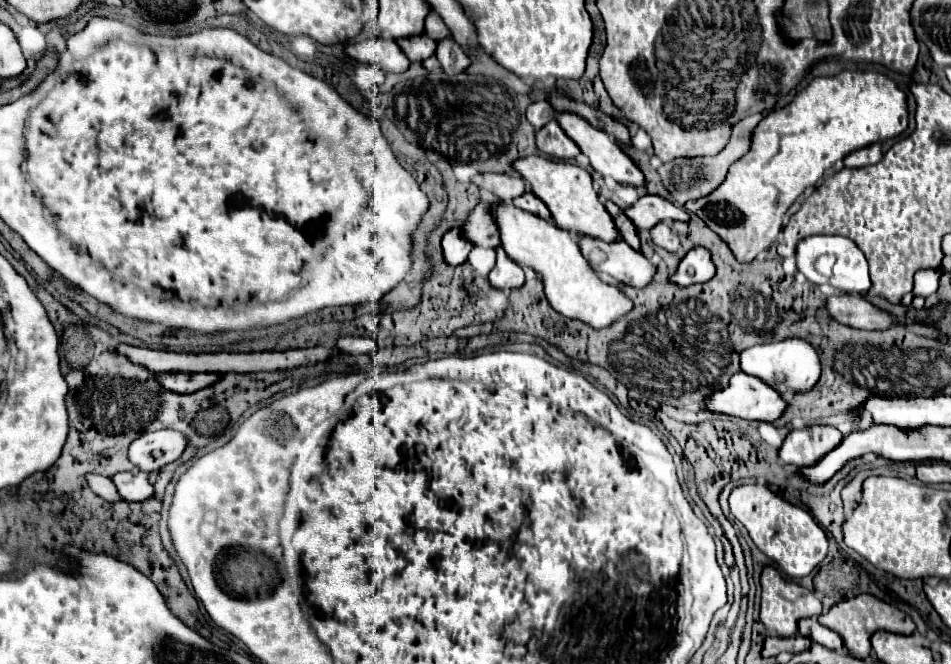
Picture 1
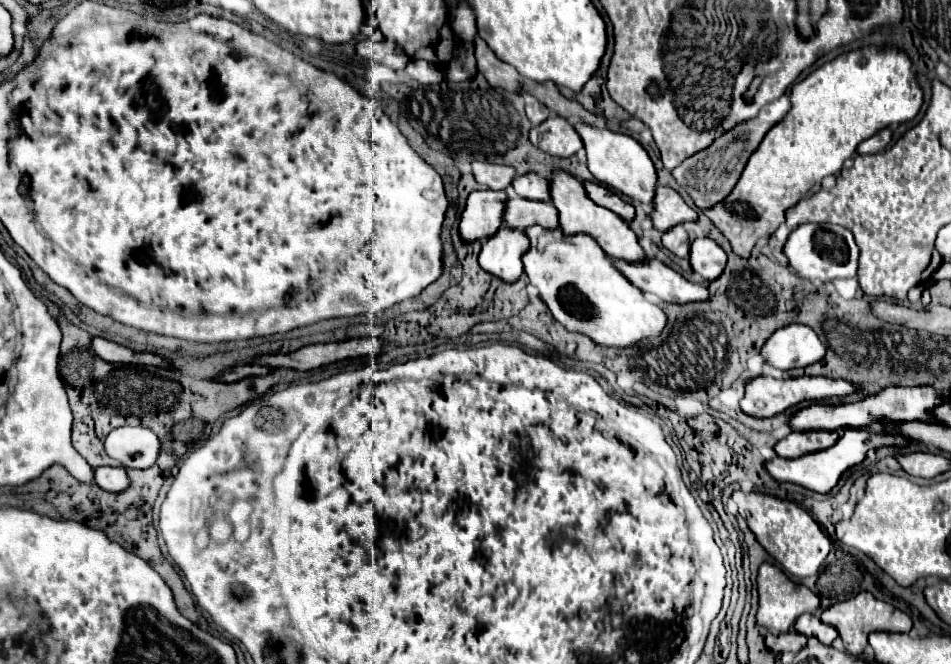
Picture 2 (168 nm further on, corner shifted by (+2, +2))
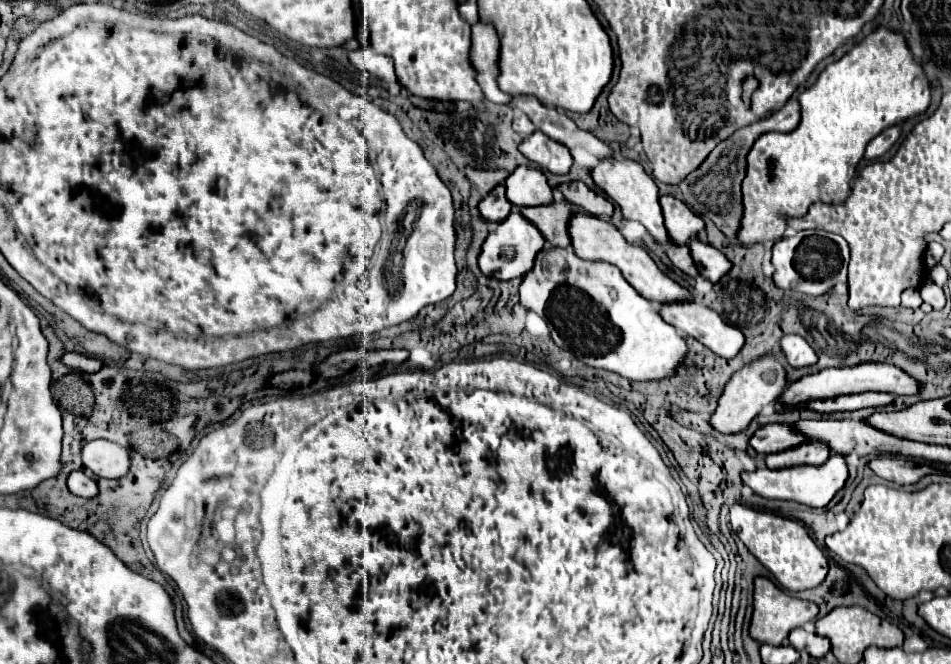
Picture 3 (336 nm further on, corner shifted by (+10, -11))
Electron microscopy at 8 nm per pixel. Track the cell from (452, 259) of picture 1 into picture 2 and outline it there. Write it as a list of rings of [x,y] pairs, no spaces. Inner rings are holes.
[[[478,190],[468,196],[466,210],[460,220],[460,236],[466,242],[486,240],[502,226],[502,210],[506,210],[506,190]]]

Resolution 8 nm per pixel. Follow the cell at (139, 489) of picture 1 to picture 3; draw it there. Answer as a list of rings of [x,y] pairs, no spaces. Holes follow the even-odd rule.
[[[74,471],[70,477],[68,477],[68,489],[78,495],[78,497],[84,497],[84,499],[92,499],[98,495],[98,485],[94,479],[86,477],[84,471]]]

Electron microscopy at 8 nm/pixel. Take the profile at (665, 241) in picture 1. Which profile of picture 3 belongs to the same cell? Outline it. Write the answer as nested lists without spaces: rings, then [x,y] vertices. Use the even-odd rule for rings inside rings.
[[[672,245],[672,247],[666,249],[666,255],[668,255],[668,259],[670,259],[680,271],[684,271],[686,275],[690,275],[690,277],[696,277],[696,275],[698,275],[698,271],[696,271],[696,267],[694,267],[694,261],[690,259],[690,249],[688,249],[688,245]]]

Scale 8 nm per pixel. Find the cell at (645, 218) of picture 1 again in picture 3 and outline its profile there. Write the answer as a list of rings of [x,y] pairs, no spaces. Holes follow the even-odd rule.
[[[664,195],[660,197],[660,205],[664,215],[664,225],[668,229],[668,237],[672,243],[682,245],[704,229],[704,221],[696,213],[692,213],[680,199]]]

